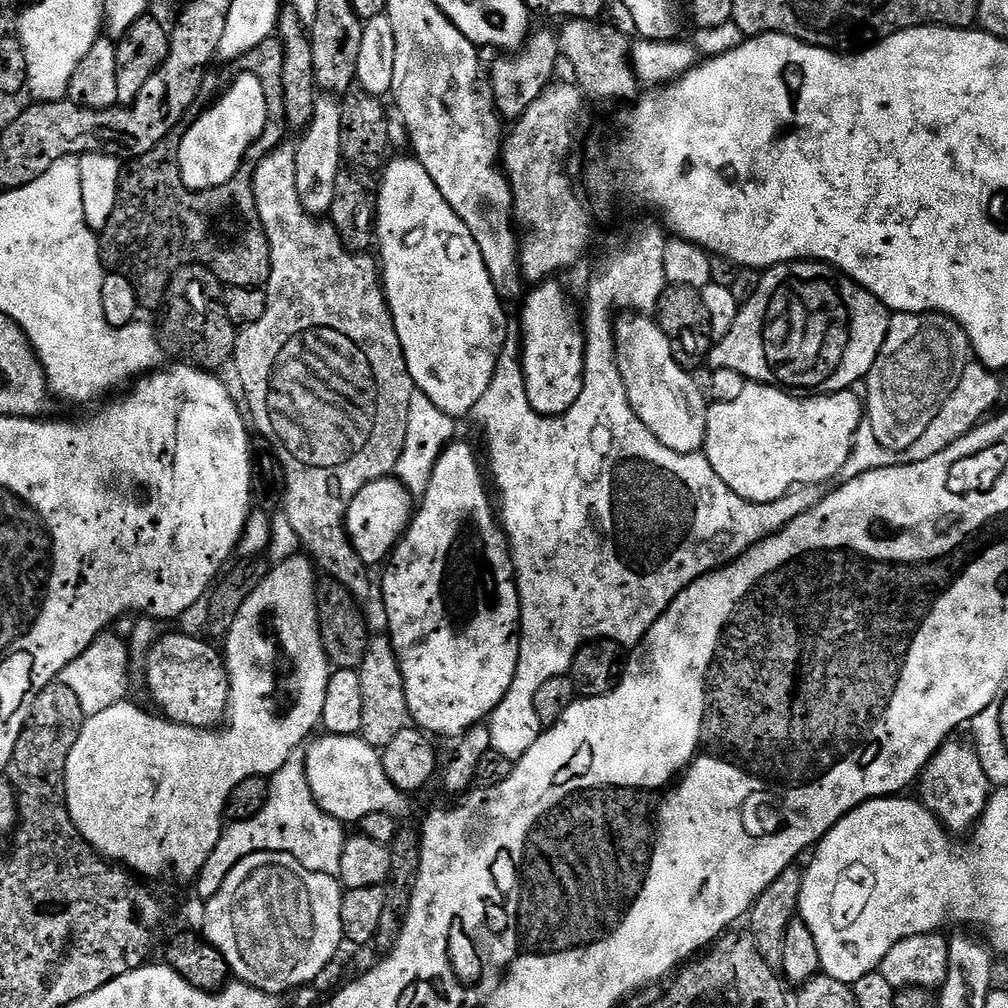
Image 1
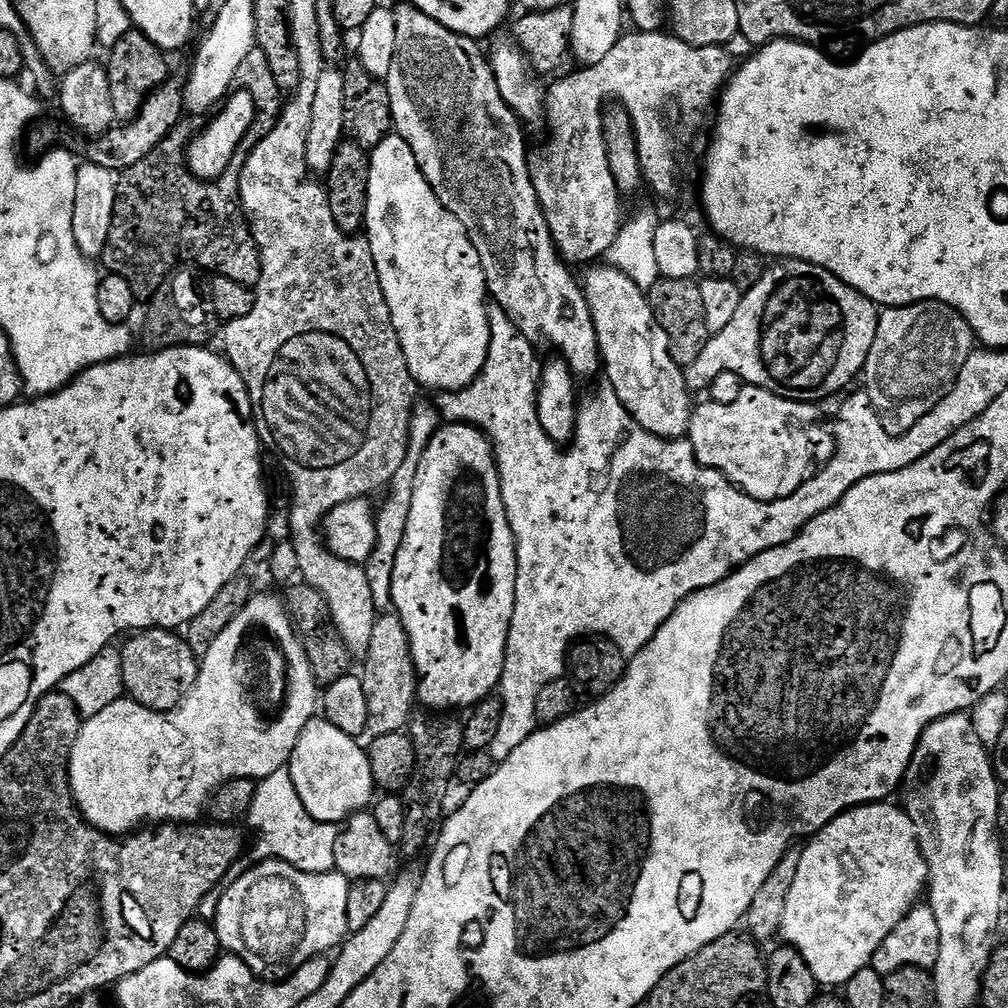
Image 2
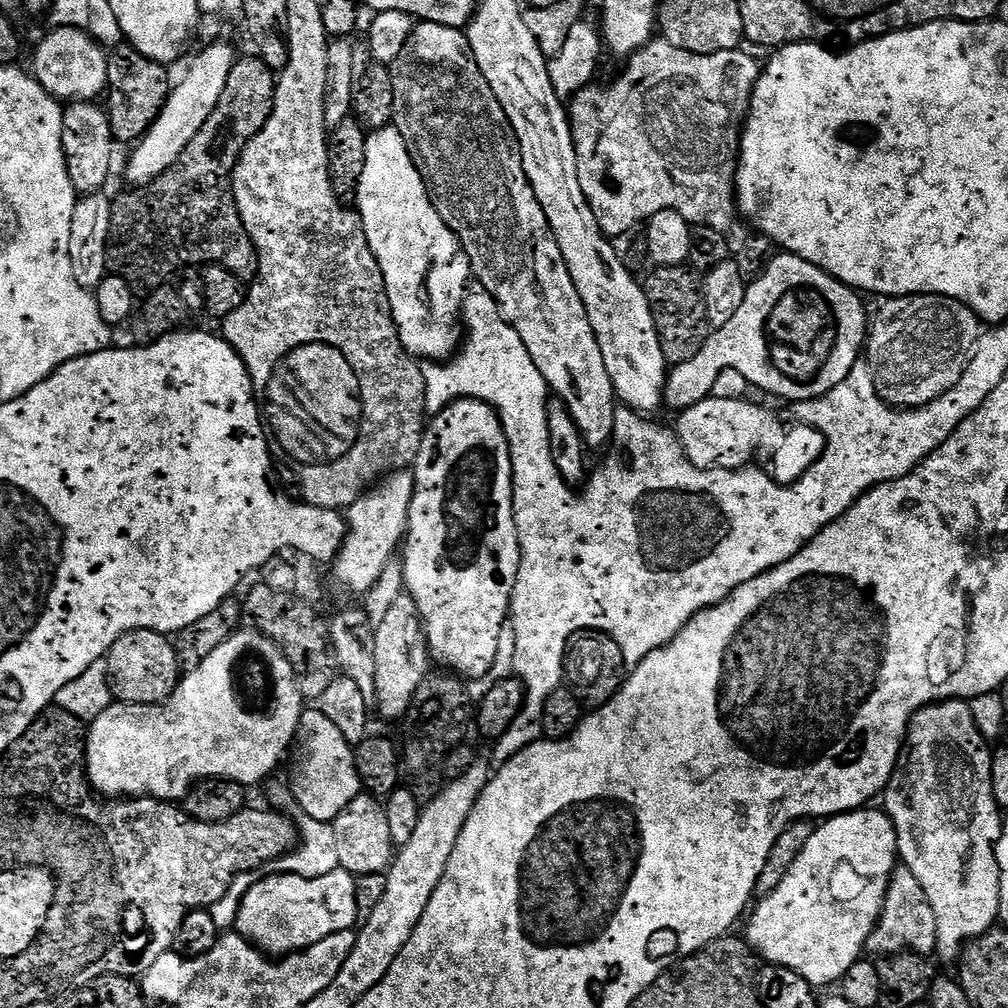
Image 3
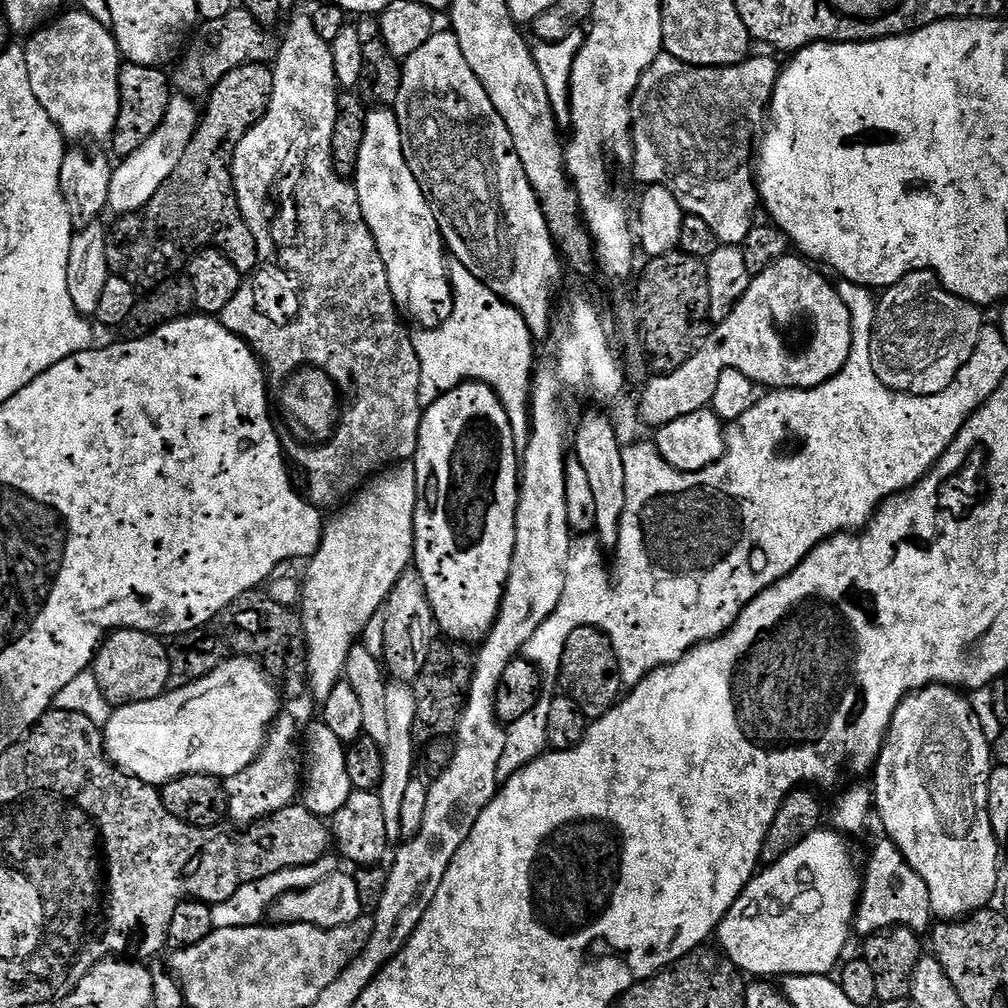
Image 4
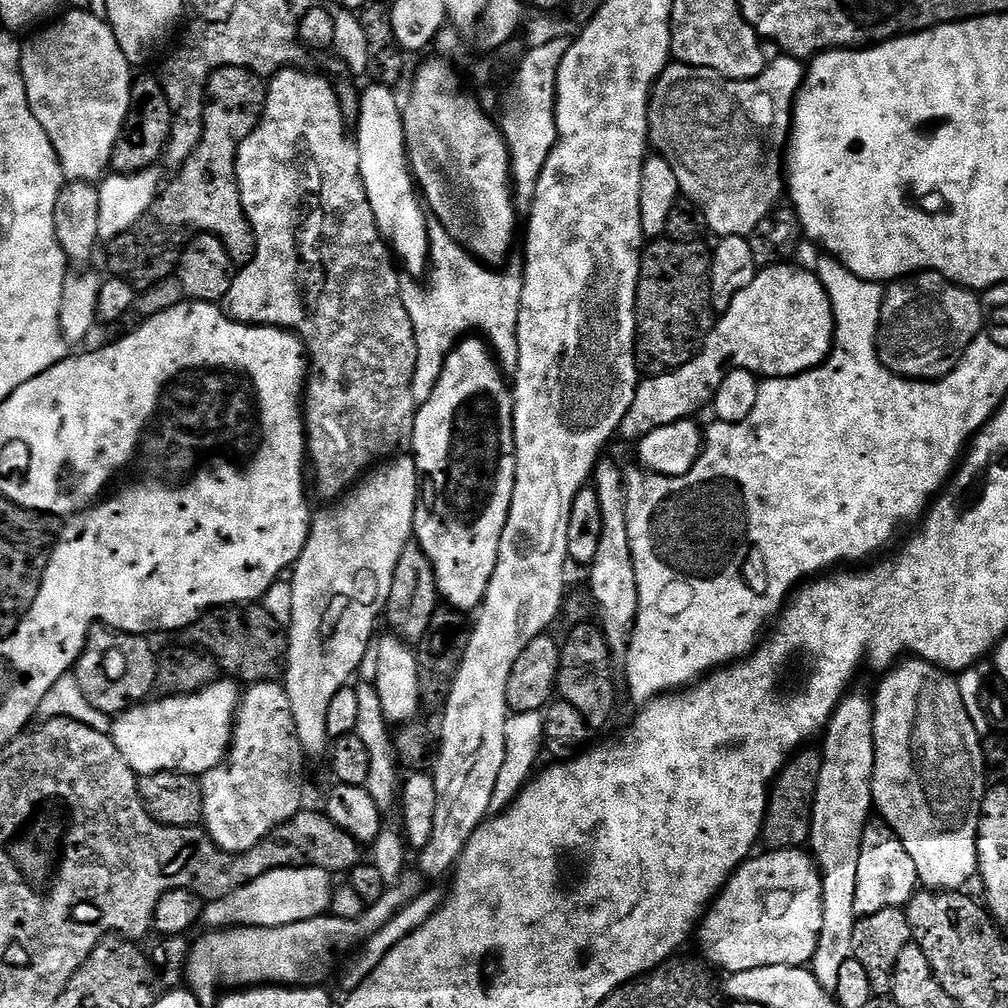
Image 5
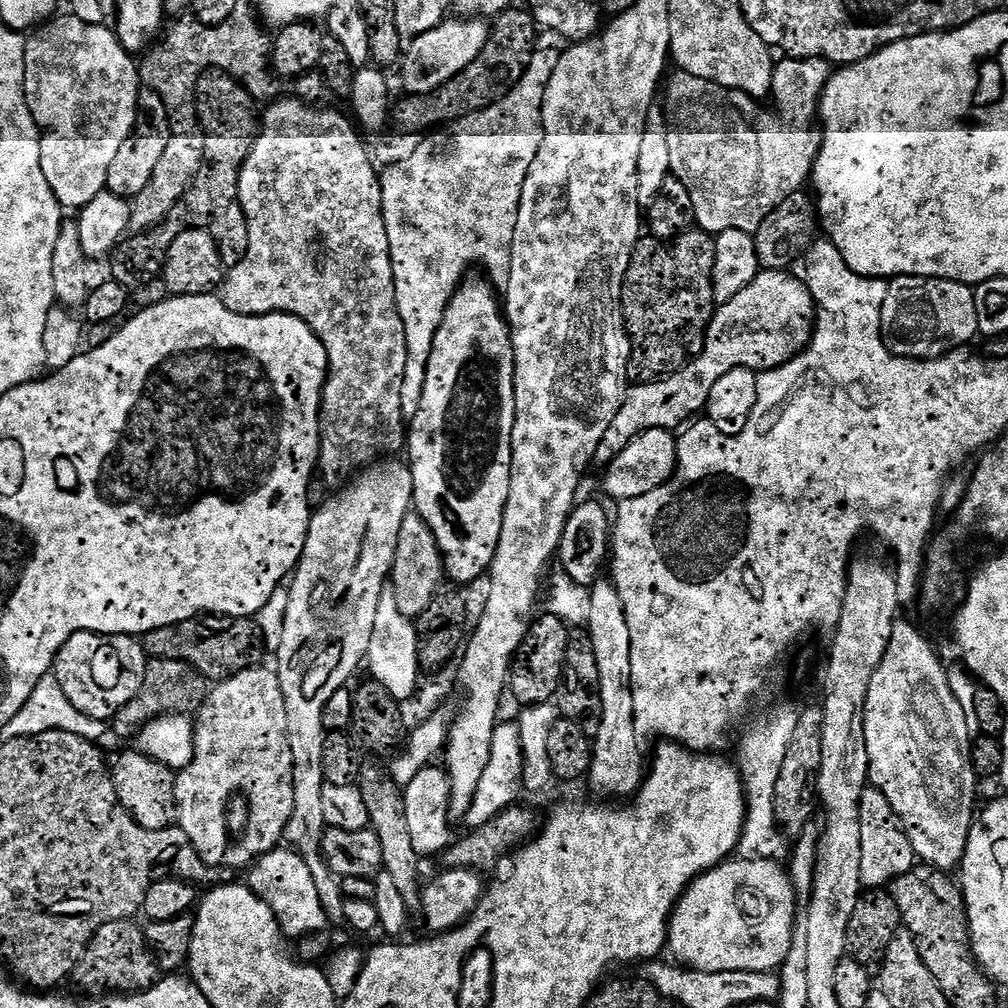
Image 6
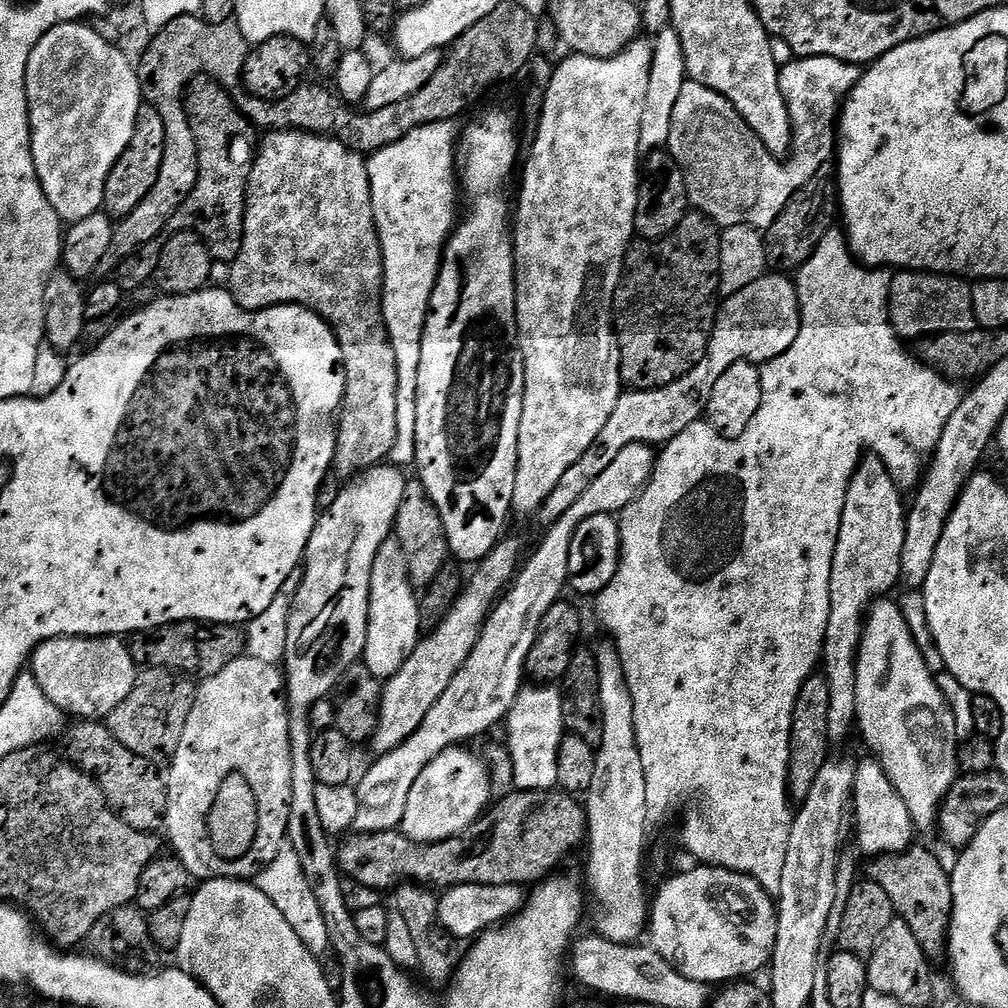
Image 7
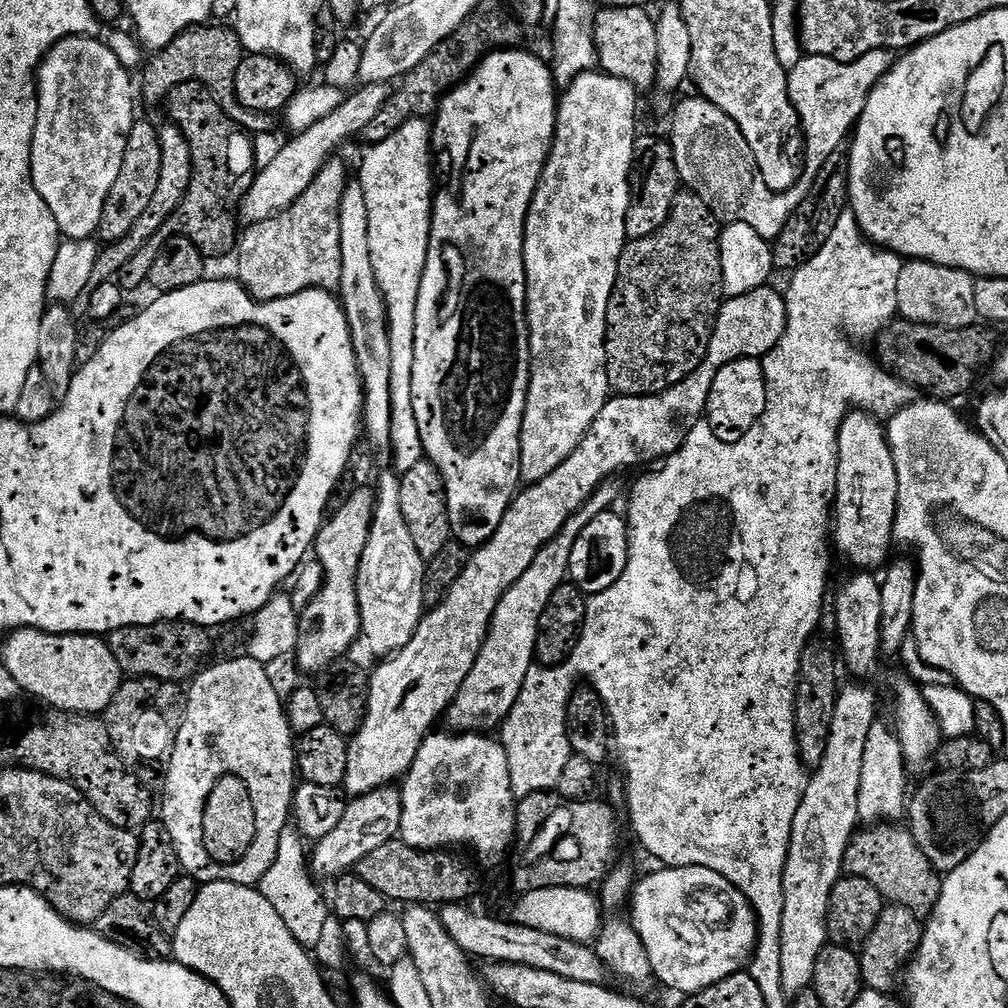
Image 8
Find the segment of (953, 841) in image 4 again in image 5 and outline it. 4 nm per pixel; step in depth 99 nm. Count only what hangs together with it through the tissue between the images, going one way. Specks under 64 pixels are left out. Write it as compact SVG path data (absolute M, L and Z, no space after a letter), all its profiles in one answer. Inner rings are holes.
M904 658L899 661L898 666L893 667L887 673L888 676L880 684L880 689L874 695L874 774L872 775L872 802L879 819L888 824L906 846L906 854L914 858L914 866L918 866L920 884L928 890L939 890L942 892L958 892L967 889L968 883L978 876L980 863L978 862L978 818L980 817L980 807L984 801L986 783L984 784L984 772L986 765L984 762L984 745L982 735L975 729L974 722L970 714L967 713L966 706L963 705L959 696L959 686L949 673L942 668L936 668L932 664L927 664L925 660L915 658Z

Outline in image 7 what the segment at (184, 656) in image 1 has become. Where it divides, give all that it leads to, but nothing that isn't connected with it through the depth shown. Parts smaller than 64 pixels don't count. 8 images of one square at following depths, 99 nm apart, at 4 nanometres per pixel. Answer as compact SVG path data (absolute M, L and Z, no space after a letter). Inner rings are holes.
M66 636L59 640L47 640L32 651L30 661L32 677L42 686L42 694L54 702L61 712L80 720L103 721L134 690L138 666L130 654L127 643L118 636Z

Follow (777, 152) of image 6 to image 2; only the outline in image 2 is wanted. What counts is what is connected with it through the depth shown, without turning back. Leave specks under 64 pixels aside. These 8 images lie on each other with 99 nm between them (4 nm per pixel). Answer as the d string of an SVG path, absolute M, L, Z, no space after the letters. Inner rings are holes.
M629 31L621 36L618 46L602 58L602 62L581 67L581 72L564 76L546 92L546 124L552 127L552 145L548 152L531 161L532 181L538 194L556 251L569 265L591 265L599 258L607 257L614 238L618 238L620 226L626 219L626 211L620 205L622 191L610 174L608 151L604 141L604 114L607 100L617 100L619 107L630 114L636 131L636 145L640 155L640 168L644 172L645 185L660 196L672 196L680 184L680 152L692 148L704 136L704 127L709 127L708 107L719 101L727 83L732 79L734 63L727 47L690 46L674 34Z

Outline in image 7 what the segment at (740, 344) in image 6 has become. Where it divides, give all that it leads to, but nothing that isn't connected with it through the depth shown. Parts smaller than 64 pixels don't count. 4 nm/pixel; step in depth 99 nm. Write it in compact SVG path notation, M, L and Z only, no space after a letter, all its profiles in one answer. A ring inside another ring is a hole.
M765 274L750 282L746 290L738 290L727 297L719 305L716 325L708 343L702 362L698 362L686 375L670 382L665 388L650 388L647 390L628 390L618 398L618 406L614 406L614 414L610 414L610 422L602 426L602 434L594 438L594 446L562 474L558 486L546 498L540 508L538 519L544 526L553 524L578 497L626 450L631 444L646 444L663 446L672 440L686 426L701 419L705 415L710 394L714 394L714 382L730 370L738 362L747 360L749 364L763 366L768 361L778 358L778 354L786 354L790 346L794 346L794 338L798 338L800 329L800 303L796 293L796 285L787 275Z

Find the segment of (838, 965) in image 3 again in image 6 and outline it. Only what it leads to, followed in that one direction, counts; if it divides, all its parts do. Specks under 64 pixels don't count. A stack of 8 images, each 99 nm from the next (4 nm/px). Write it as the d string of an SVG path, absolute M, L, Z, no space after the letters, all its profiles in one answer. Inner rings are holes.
M729 858L717 868L711 868L709 872L696 877L672 910L672 918L668 922L667 951L672 951L681 965L698 972L776 972L792 945L792 923L796 920L798 899L792 877L782 865L774 860Z

